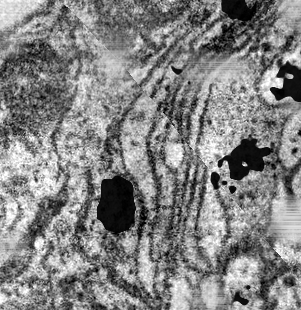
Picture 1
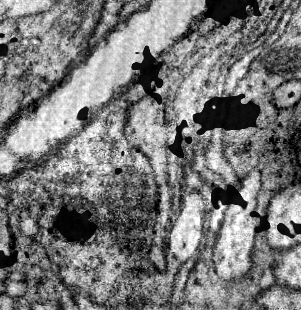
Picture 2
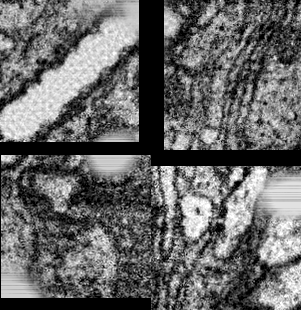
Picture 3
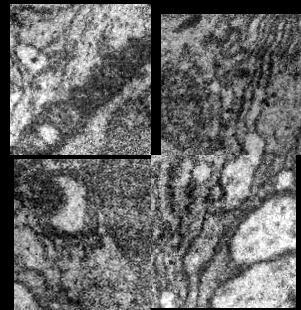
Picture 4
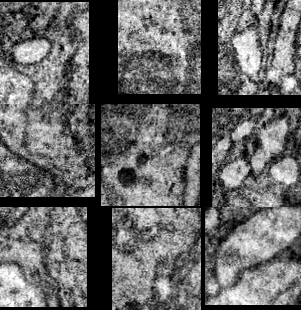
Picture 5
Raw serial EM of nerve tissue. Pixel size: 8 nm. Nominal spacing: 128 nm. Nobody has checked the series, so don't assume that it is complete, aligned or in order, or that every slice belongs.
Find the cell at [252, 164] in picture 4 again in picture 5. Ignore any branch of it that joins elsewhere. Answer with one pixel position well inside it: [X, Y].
[267, 145]

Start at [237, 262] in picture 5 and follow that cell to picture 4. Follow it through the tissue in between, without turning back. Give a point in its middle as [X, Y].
[284, 225]

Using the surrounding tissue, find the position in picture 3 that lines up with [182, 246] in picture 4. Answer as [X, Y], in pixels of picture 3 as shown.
[187, 258]

